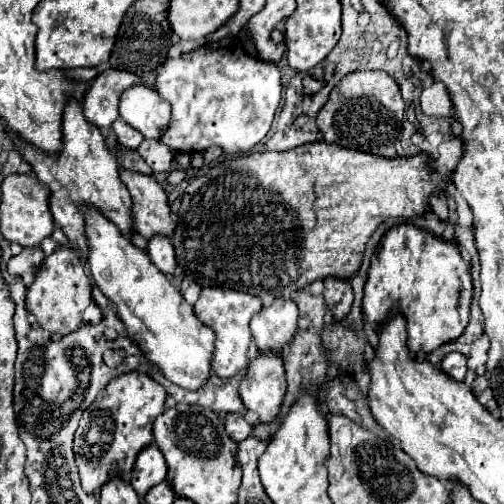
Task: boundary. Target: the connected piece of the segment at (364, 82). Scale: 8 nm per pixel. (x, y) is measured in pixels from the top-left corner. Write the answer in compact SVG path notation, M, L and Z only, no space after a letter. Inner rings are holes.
M353 72L347 74L329 94L327 104L317 114L317 126L325 142L343 148L369 152L375 156L395 158L403 130L405 108L397 82L385 72Z

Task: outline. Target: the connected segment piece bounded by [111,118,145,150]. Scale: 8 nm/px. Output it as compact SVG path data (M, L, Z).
M117 118L115 122L113 122L113 132L117 134L117 138L119 138L119 142L125 146L125 148L137 148L145 138L141 136L141 132L137 132L135 128L131 128L129 124L125 124L121 118Z

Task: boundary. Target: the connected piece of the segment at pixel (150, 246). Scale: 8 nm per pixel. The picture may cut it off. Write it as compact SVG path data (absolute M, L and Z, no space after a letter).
M153 236L147 242L147 254L161 272L173 274L173 270L175 270L175 252L173 252L171 240L167 236Z

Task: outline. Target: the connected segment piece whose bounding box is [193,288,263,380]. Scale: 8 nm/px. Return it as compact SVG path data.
M203 288L199 300L195 302L193 310L195 316L211 326L217 334L215 340L215 354L213 354L213 372L219 378L231 378L237 372L245 372L249 366L249 358L247 358L247 350L249 350L249 342L251 342L251 332L249 332L249 320L251 316L255 316L257 312L261 312L263 304L257 296L245 294L245 292L237 292L237 290L225 290L225 288Z

